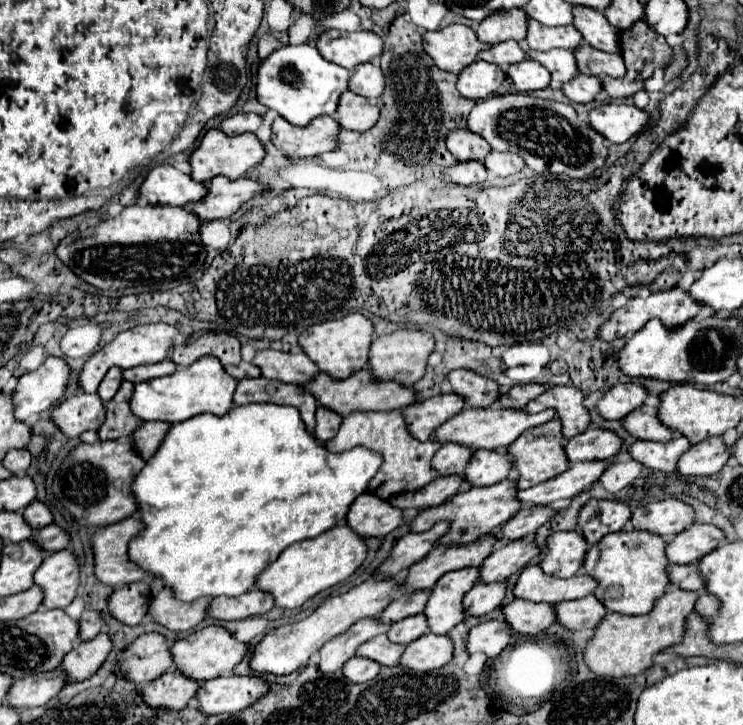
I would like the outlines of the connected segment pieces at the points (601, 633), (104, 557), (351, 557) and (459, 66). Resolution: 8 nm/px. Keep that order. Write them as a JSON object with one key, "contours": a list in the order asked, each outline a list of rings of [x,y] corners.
{"contours":[[[[667,588],[667,592],[653,604],[653,612],[643,616],[625,616],[617,612],[607,612],[597,624],[593,638],[583,650],[585,664],[597,676],[637,676],[651,668],[653,656],[673,644],[683,636],[685,616],[693,612],[697,592],[687,592],[679,588]]],[[[125,518],[91,534],[95,558],[93,572],[99,582],[117,588],[121,584],[131,584],[149,578],[149,574],[141,572],[137,564],[133,564],[127,556],[127,544],[141,528],[143,524],[137,518]]],[[[337,524],[329,532],[319,534],[317,538],[301,540],[285,548],[281,556],[257,576],[255,588],[271,594],[275,606],[279,608],[299,608],[317,592],[323,592],[347,580],[361,566],[365,554],[367,554],[367,546],[363,538],[359,538],[347,524]]],[[[449,24],[443,30],[423,34],[423,48],[433,56],[441,70],[459,74],[477,60],[481,50],[489,46],[479,42],[473,28],[465,24]]]]}

